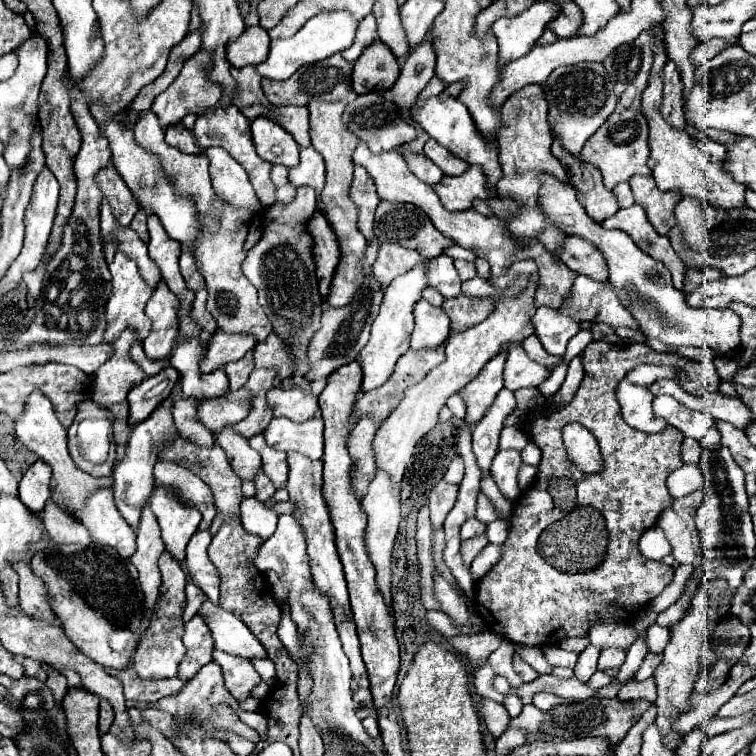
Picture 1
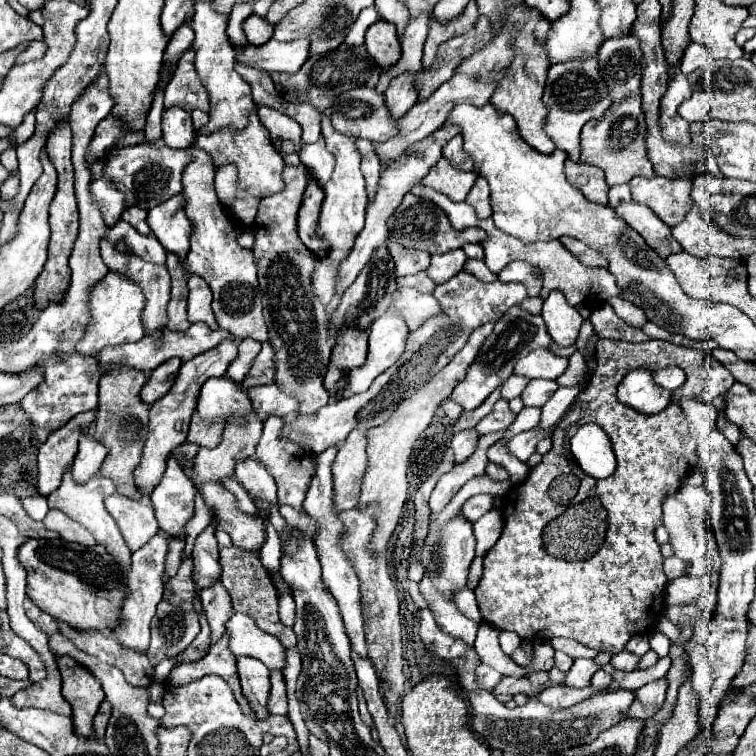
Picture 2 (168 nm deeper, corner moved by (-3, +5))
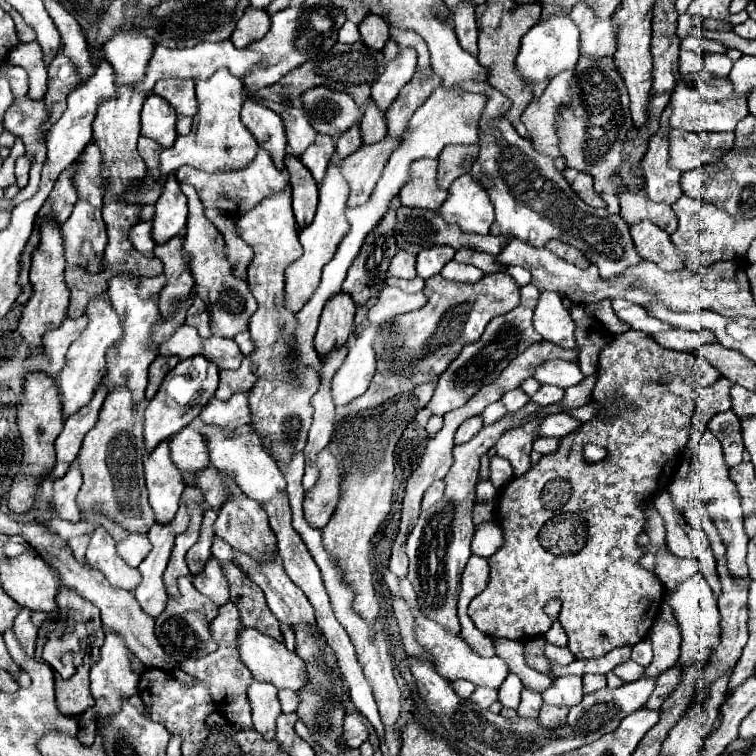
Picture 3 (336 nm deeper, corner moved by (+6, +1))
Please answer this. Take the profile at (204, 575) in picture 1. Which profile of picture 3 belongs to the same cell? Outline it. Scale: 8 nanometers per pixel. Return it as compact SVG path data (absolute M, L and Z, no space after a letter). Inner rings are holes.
M209 509L203 517L203 525L201 525L201 537L199 541L187 551L187 565L189 565L189 571L191 575L197 575L209 561L211 557L211 541L215 537L213 533L213 521L217 519L217 513L213 509Z

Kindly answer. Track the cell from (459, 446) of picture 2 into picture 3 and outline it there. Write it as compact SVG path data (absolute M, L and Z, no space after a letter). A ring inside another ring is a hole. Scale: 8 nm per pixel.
M481 415L471 417L471 419L469 419L469 421L465 421L463 425L459 425L459 429L457 429L457 433L455 433L455 445L463 445L465 441L473 439L473 437L481 431L481 427L483 427Z

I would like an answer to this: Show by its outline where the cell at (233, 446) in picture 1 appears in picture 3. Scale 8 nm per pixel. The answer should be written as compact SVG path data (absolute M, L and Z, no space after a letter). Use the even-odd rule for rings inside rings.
M239 493L233 495L219 511L219 517L215 521L215 535L225 539L229 545L237 547L239 551L251 555L251 557L259 557L259 561L265 561L269 557L269 551L273 551L275 545L275 537L273 531L269 529L269 517L265 513L265 509L261 507L261 503L249 499L247 495Z

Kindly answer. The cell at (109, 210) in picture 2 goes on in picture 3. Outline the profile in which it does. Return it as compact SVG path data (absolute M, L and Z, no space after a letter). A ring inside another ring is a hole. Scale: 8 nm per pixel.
M79 199L73 207L71 217L61 225L63 237L65 237L65 259L69 265L77 265L79 247L83 239L89 239L93 245L95 255L103 255L103 249L107 245L107 233L105 223L101 219L101 209L95 209L89 205L89 201Z

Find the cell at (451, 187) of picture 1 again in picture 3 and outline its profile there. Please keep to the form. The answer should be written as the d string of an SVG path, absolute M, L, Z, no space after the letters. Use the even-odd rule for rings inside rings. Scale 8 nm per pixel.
M417 159L411 167L411 179L401 189L399 199L407 207L439 209L447 191L437 185L437 159Z

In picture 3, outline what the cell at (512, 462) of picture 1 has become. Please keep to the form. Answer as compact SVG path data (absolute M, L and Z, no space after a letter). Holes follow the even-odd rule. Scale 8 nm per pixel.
M555 413L555 415L547 415L543 421L539 421L537 427L537 435L535 437L563 437L565 433L571 433L571 429L575 431L581 423L565 413Z

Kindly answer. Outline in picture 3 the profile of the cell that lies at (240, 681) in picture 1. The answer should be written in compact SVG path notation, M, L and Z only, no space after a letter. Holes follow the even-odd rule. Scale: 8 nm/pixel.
M253 679L247 689L247 697L253 711L253 727L267 739L275 739L275 721L281 715L277 687Z

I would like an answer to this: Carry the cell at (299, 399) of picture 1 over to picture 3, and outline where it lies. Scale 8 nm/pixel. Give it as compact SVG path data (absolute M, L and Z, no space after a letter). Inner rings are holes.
M249 391L233 393L231 399L219 401L211 399L201 411L203 423L221 425L231 431L241 431L251 425L251 409L249 409Z

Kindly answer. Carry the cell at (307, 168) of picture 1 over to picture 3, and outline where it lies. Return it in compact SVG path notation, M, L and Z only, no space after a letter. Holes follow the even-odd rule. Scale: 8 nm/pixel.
M317 135L315 143L299 157L301 163L311 171L313 179L317 181L317 185L323 181L325 177L325 169L327 169L327 161L331 157L331 153L335 151L335 143L329 135Z

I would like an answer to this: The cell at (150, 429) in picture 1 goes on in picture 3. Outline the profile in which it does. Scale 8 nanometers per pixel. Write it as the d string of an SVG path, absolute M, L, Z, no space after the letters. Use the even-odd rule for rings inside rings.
M205 357L179 361L179 365L169 371L157 395L147 403L145 409L145 453L151 453L159 443L171 439L199 415L199 411L214 396L219 383L219 371L219 367L212 361L207 361Z

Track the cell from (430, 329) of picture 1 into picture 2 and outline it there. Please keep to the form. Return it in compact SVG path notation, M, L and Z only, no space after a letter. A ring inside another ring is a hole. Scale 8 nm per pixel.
M400 287L394 291L394 307L406 321L410 331L418 329L418 325L422 325L422 321L426 321L428 317L440 313L440 305L432 295L418 293L410 287Z

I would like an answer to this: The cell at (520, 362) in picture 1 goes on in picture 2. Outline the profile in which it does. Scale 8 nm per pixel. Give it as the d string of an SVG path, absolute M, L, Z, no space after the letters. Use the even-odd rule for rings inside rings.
M534 349L530 351L530 355L522 357L516 367L514 373L516 375L524 375L528 379L558 379L568 367L568 359L566 357L558 357L548 349Z

